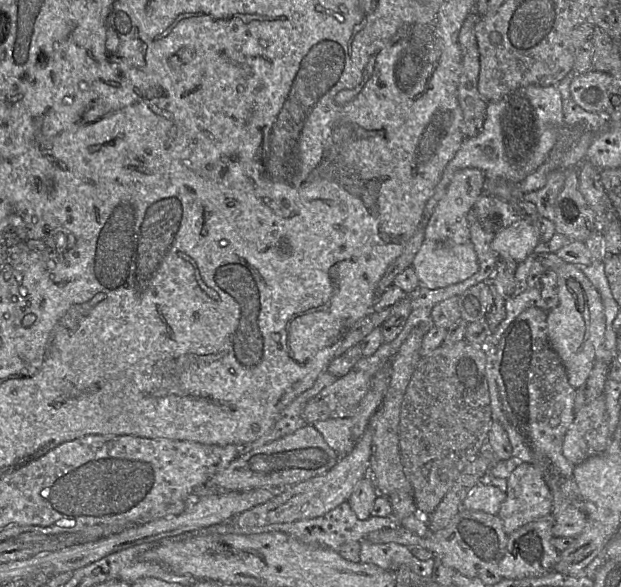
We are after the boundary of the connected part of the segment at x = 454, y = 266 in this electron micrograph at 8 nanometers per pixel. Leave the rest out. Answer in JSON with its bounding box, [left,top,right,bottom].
[411,240,478,290]

